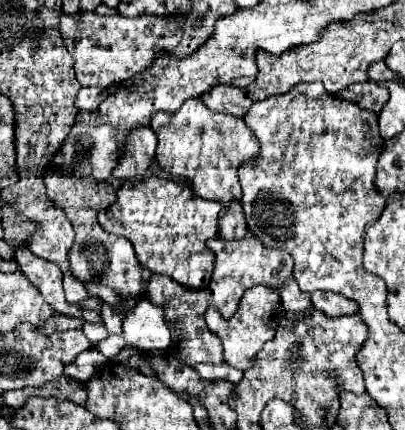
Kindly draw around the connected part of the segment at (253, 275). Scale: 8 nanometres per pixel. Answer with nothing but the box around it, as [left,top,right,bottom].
[148,235,292,365]

